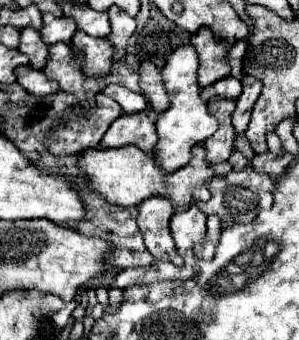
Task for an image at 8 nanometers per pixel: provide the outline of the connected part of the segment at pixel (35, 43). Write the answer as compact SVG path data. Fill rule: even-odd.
M33 27L21 29L19 51L23 51L29 57L29 65L33 69L43 69L49 59L49 47L43 43L41 35Z

